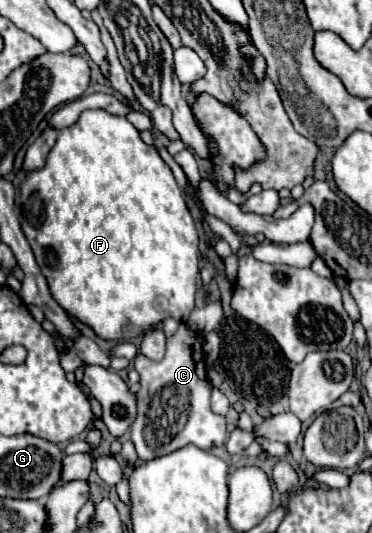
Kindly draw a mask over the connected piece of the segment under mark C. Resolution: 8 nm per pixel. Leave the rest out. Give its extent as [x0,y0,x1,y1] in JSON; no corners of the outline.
[130,323,226,461]

